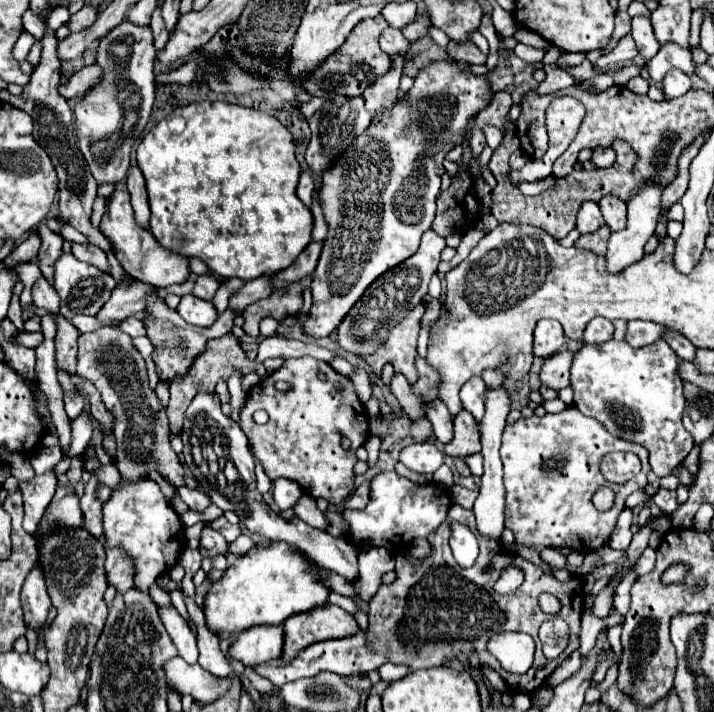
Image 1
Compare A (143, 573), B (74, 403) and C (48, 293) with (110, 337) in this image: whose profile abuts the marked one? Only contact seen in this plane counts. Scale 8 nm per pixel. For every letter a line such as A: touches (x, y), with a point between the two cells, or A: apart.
A: touches (134, 481)
B: apart
C: apart

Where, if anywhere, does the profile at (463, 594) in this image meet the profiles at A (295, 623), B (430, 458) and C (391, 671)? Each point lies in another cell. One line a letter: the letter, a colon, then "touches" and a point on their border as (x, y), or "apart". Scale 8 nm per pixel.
A: touches (315, 642)
B: apart
C: touches (395, 663)

